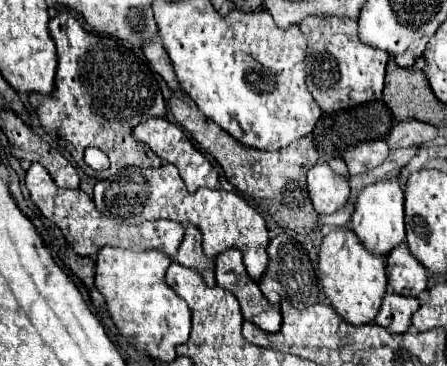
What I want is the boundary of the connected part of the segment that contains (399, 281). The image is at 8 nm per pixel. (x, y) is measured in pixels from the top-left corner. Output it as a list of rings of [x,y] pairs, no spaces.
[[[400,244],[394,248],[386,258],[386,274],[388,274],[388,286],[392,292],[402,296],[420,296],[420,292],[428,286],[426,268],[418,264],[418,260],[410,254],[406,244]]]

